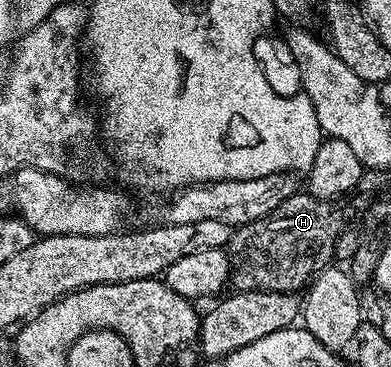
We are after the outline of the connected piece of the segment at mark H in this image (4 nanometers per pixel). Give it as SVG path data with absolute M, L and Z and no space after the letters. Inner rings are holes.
M299 191L264 219L237 226L228 246L233 288L292 294L305 290L335 260L335 245L344 228L343 222L338 222L338 207L338 201L321 201L309 192Z

